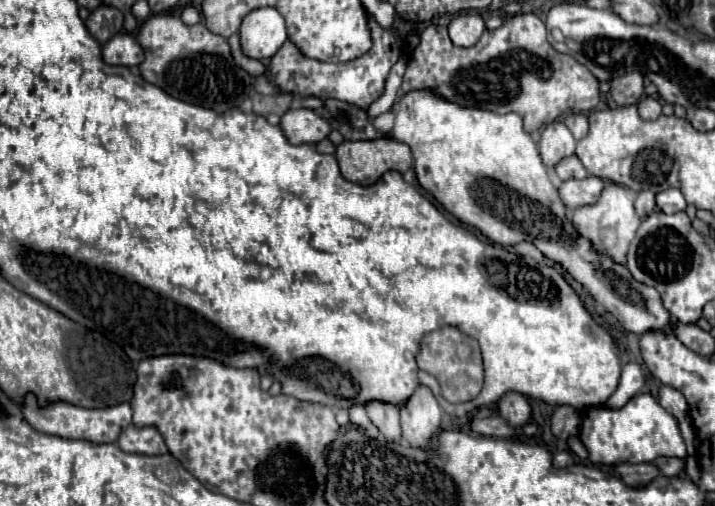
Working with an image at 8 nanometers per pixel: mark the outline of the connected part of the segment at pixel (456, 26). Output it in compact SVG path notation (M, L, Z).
M457 15L449 23L449 37L459 47L473 47L483 31L485 21L481 15Z

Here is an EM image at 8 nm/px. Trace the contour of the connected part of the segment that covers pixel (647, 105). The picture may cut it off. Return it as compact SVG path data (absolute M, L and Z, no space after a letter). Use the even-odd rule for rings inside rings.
M643 97L637 107L639 107L639 115L643 119L647 119L647 121L653 121L653 119L657 119L661 115L661 103L657 99L653 99L653 97Z

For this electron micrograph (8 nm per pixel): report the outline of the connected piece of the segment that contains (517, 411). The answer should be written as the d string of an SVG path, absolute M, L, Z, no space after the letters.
M507 391L499 399L499 413L509 421L509 425L525 425L531 415L531 405L529 399L521 393Z

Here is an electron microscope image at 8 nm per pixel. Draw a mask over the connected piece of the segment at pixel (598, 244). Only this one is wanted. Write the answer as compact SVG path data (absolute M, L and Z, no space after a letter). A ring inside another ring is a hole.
M605 183L605 189L601 193L601 197L597 199L597 203L593 205L583 205L573 213L573 227L579 235L583 235L585 239L591 241L591 249L599 255L611 257L615 263L625 265L627 263L627 249L629 243L633 241L637 229L639 229L639 215L635 213L635 197L637 191L625 187L625 185L617 185L617 183Z

